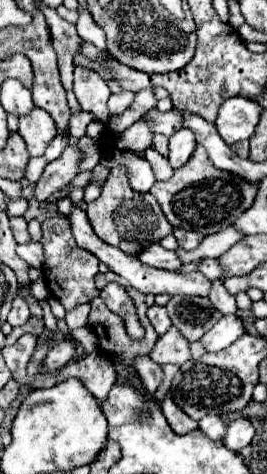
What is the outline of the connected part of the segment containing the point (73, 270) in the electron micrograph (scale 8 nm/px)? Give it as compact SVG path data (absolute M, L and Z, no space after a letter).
M51 217L51 219L45 219L41 223L41 229L43 229L43 237L41 237L41 245L43 245L43 251L45 251L45 265L43 265L43 275L45 275L45 281L47 281L47 287L49 287L49 293L61 301L61 305L69 311L81 303L89 303L93 297L99 295L93 279L97 275L97 267L99 267L99 259L77 247L75 239L73 239L73 233L71 233L71 223L69 219L65 217Z

